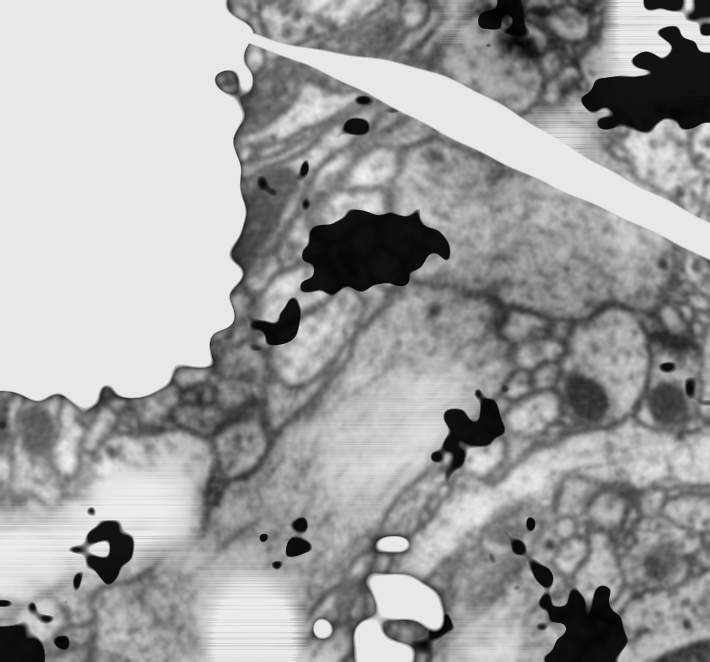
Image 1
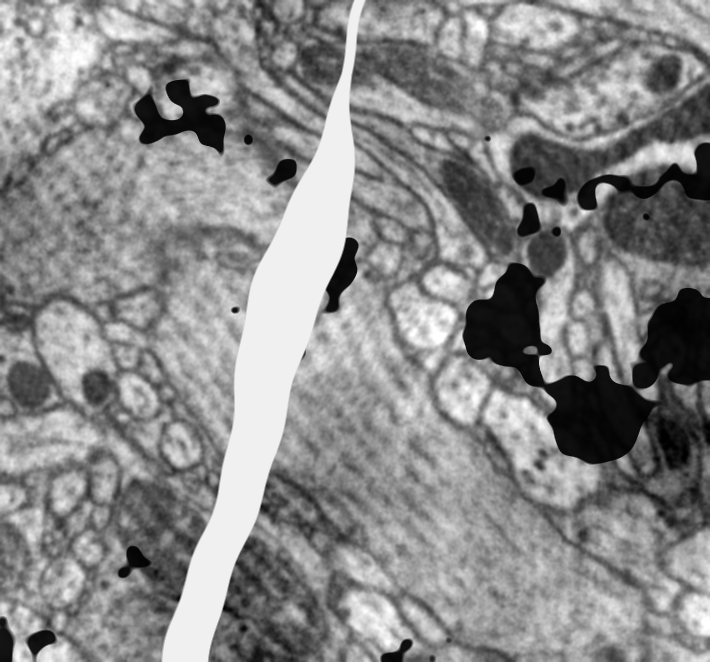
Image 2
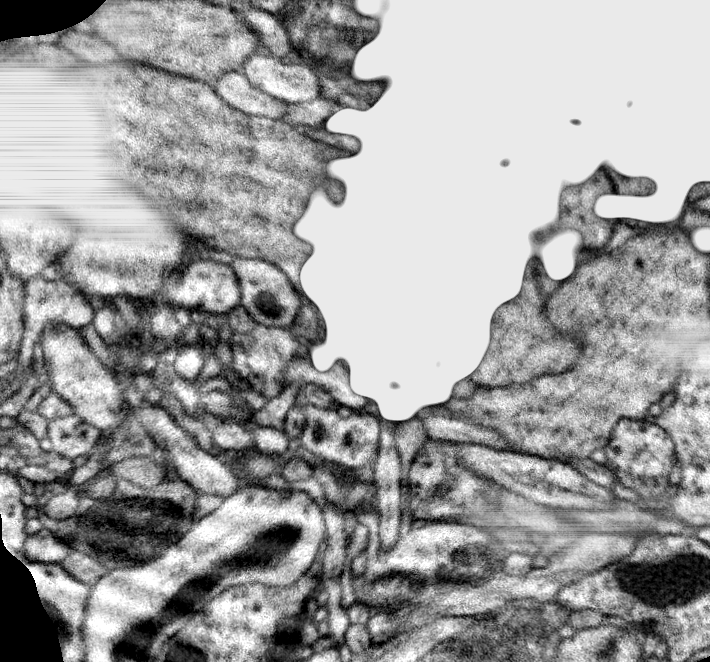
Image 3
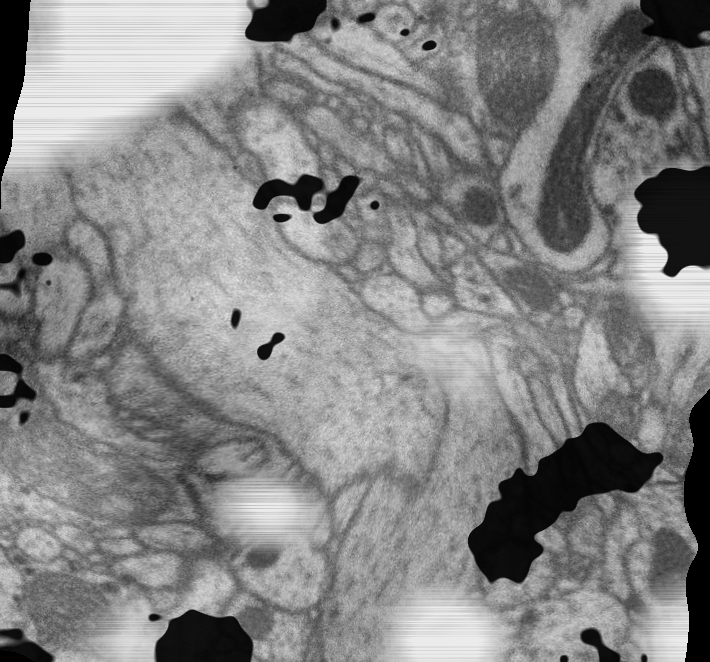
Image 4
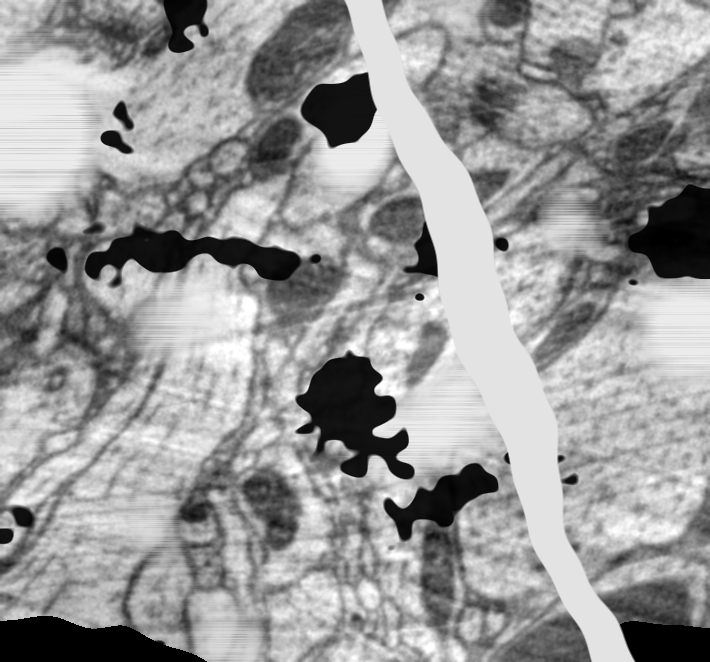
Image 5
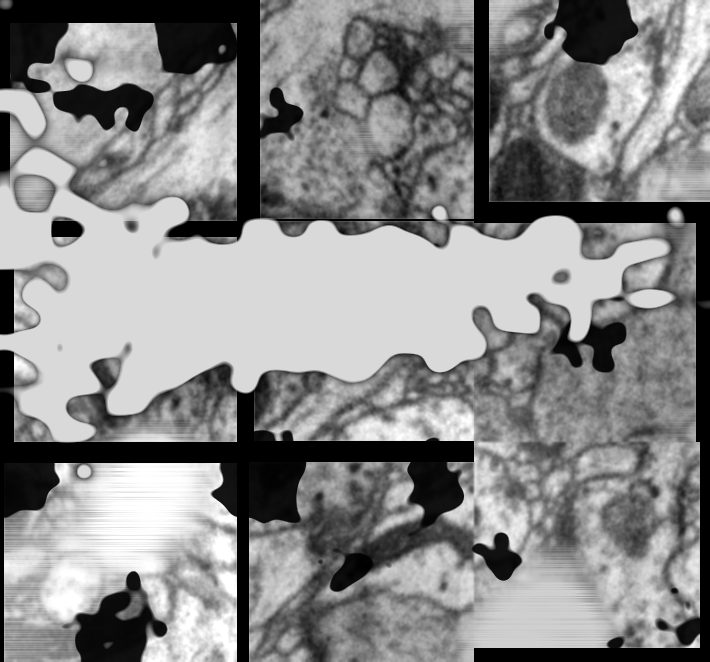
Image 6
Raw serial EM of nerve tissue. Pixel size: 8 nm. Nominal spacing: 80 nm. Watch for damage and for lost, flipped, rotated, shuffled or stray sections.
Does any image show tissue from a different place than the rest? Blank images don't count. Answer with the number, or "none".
5

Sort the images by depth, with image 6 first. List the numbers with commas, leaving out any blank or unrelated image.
6, 1, 2, 4, 3

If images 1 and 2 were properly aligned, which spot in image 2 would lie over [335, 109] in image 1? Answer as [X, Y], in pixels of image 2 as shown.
[375, 104]

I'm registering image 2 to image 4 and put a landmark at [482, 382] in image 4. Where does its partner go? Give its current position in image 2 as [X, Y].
[275, 198]

